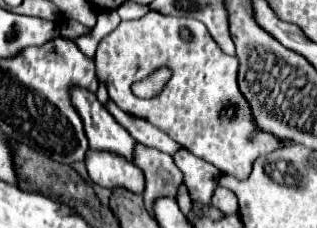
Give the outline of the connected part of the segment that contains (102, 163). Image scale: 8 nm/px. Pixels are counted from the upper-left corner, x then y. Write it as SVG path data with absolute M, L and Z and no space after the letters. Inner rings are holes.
M89 150L85 164L91 180L103 188L115 190L117 186L121 186L133 194L143 194L145 190L143 170L117 154Z

